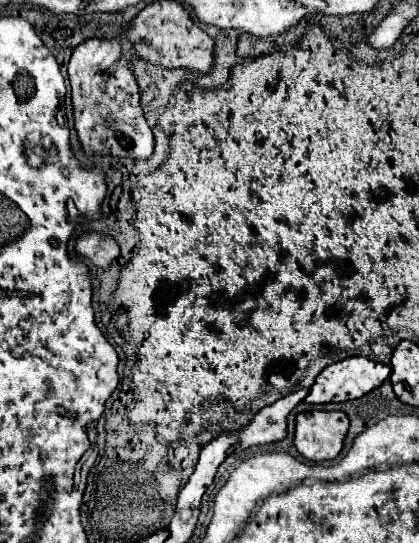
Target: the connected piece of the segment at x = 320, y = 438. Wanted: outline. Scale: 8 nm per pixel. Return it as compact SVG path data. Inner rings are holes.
M310 411L296 415L294 447L310 461L334 459L348 433L344 411Z

